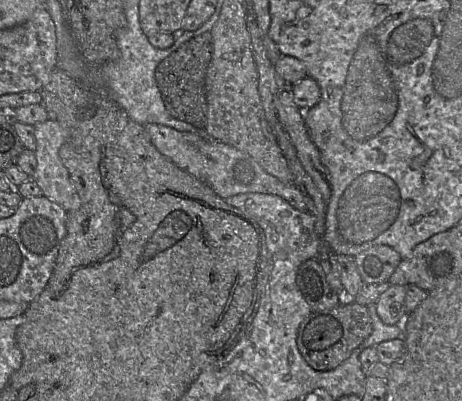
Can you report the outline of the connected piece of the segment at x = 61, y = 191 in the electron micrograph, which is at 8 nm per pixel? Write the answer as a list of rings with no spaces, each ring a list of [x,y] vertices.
[[[49,119],[34,126],[36,149],[34,151],[37,168],[34,176],[35,181],[43,192],[43,196],[59,204],[66,211],[75,211],[80,208],[80,197],[70,179],[67,168],[59,157],[59,149],[68,139],[67,130],[59,122]]]

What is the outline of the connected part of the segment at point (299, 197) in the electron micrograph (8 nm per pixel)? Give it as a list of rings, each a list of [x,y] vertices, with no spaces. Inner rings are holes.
[[[147,124],[145,128],[156,149],[180,169],[208,185],[223,199],[244,193],[276,195],[302,212],[314,212],[314,202],[295,184],[284,183],[267,173],[247,153],[215,139],[203,139],[202,143],[190,144],[183,140],[182,132],[159,124]]]

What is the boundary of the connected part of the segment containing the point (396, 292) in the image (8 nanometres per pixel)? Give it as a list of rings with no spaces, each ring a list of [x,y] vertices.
[[[386,285],[382,287],[380,297],[373,306],[384,324],[402,324],[407,316],[405,308],[406,286]]]

